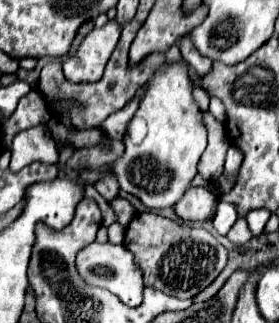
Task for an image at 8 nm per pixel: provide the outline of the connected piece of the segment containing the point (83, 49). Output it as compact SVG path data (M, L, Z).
M109 20L103 28L91 30L81 42L75 56L67 58L63 64L65 78L69 82L97 82L119 42L121 28L115 20Z

